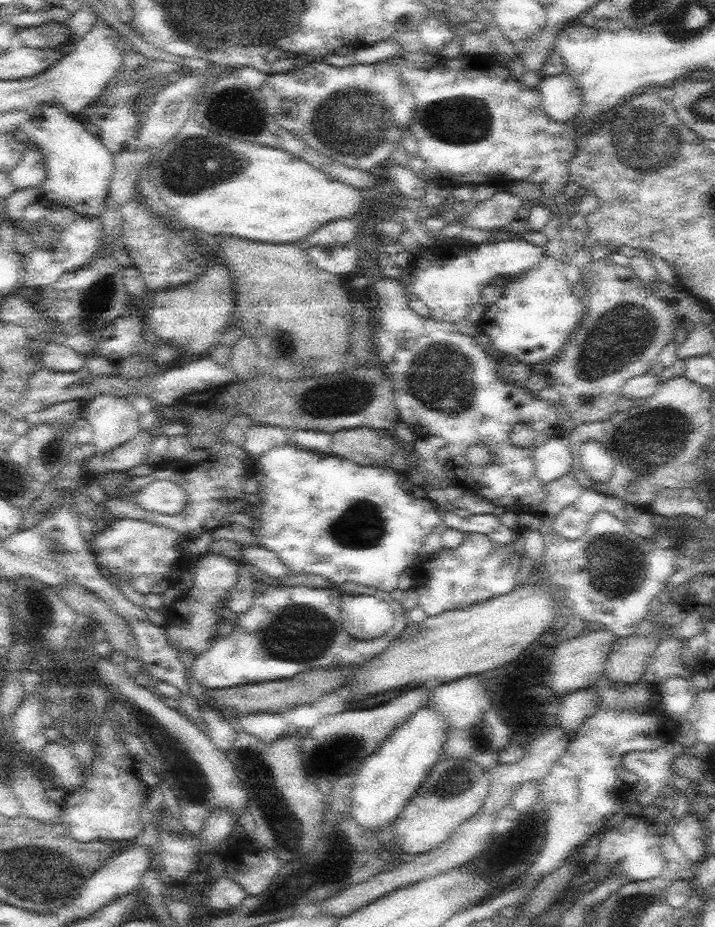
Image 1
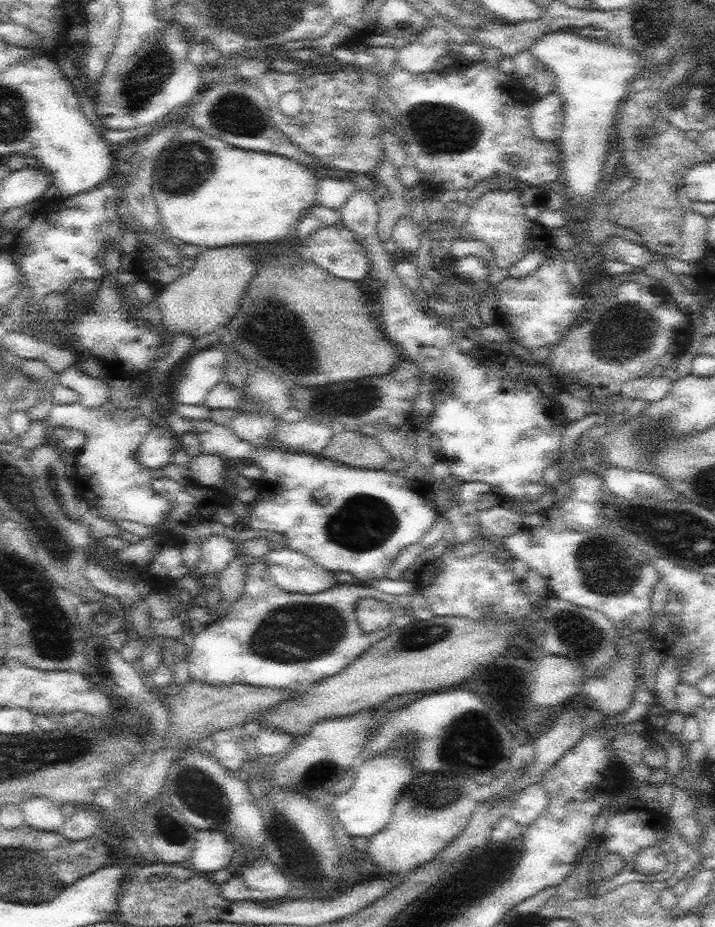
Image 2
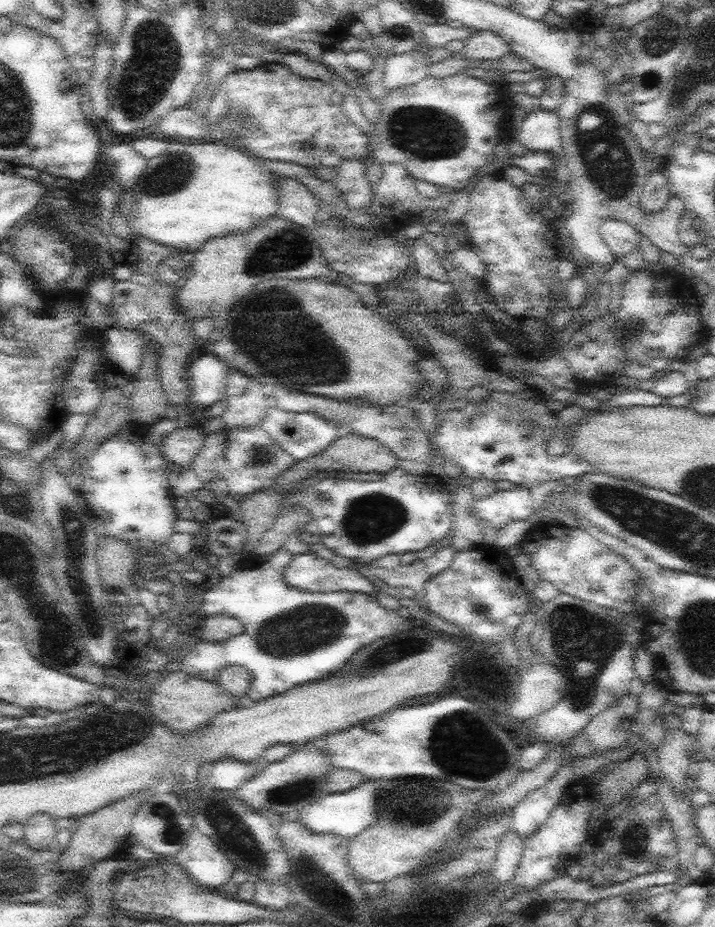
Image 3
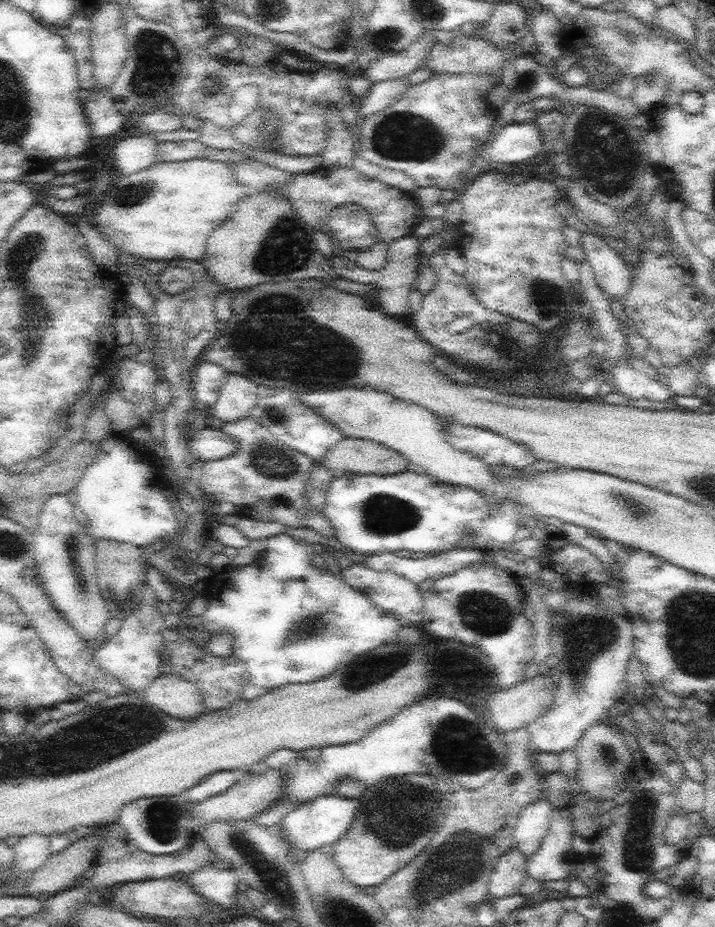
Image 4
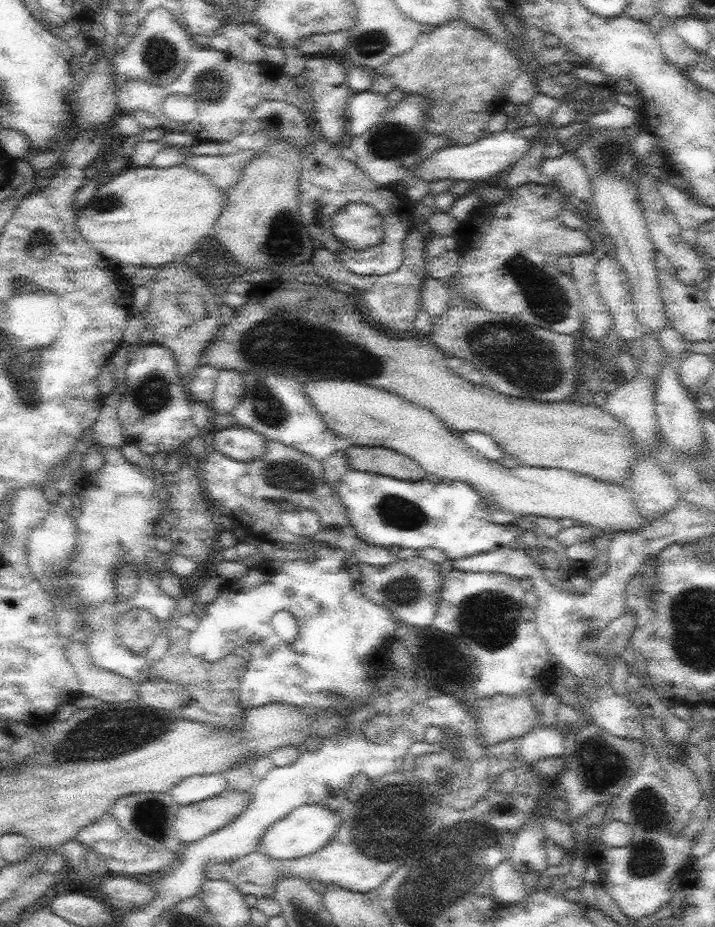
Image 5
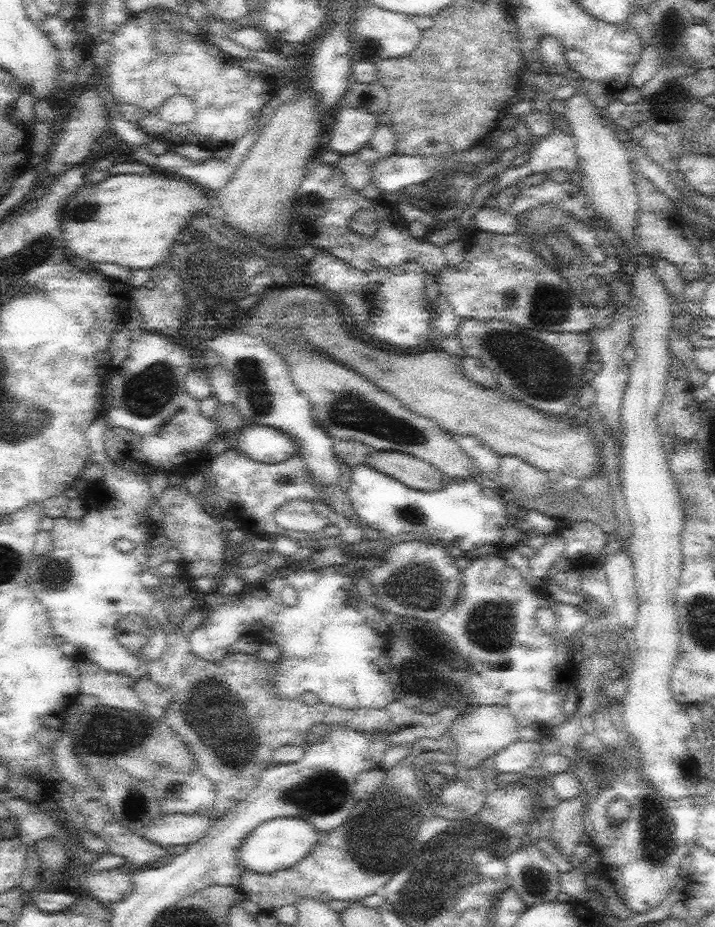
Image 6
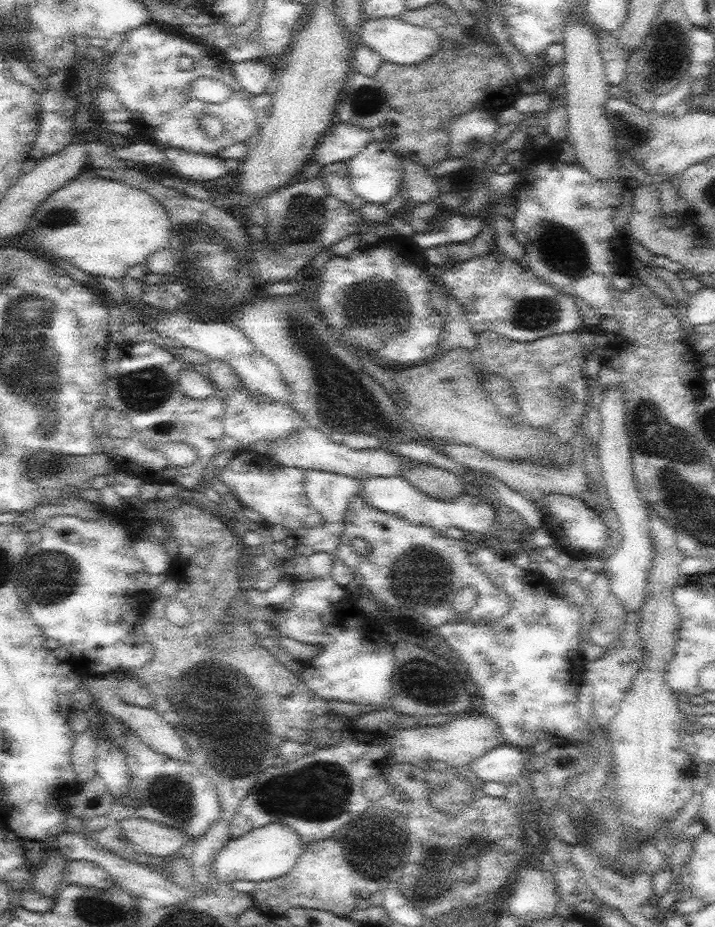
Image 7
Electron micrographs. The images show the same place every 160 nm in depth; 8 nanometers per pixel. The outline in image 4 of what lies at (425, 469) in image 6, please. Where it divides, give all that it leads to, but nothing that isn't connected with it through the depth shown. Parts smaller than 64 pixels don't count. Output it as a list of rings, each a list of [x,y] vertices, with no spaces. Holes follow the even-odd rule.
[[[344,438],[326,456],[315,462],[315,468],[323,464],[333,470],[335,476],[343,474],[389,475],[404,472],[408,460],[397,451],[391,450],[369,439]]]

